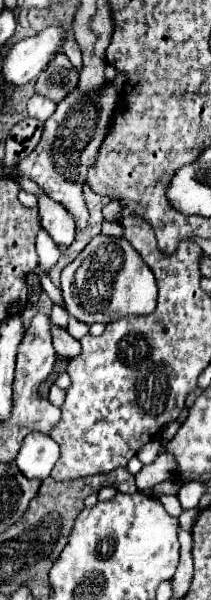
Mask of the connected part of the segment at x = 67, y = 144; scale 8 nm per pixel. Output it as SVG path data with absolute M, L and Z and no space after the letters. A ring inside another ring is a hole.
M108 80L100 90L82 92L74 88L68 98L64 98L56 112L44 122L44 132L38 146L18 164L18 174L36 182L52 200L60 202L74 214L76 228L82 230L88 222L88 210L82 196L84 178L96 158L96 150L104 140L110 126L110 116L118 104L118 90L112 80Z

